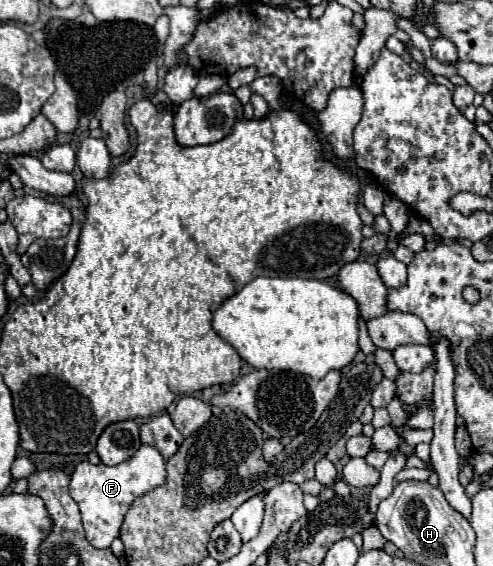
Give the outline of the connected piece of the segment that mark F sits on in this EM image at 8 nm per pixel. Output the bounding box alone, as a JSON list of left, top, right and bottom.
[69,445,165,549]

